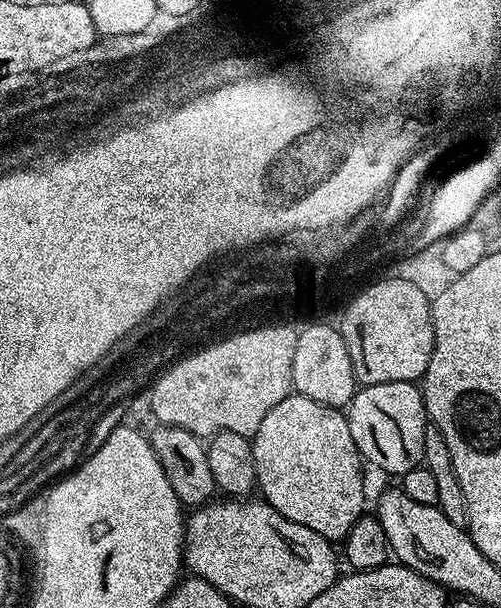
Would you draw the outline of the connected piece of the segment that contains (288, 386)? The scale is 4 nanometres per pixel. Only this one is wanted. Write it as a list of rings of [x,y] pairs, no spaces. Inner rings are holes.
[[[263,331],[232,340],[231,343],[224,343],[222,347],[188,360],[159,384],[159,392],[156,394],[156,411],[161,417],[159,423],[165,426],[191,427],[189,433],[212,431],[217,435],[222,431],[228,431],[248,437],[254,436],[261,421],[265,421],[265,416],[269,414],[269,409],[273,409],[277,401],[285,401],[285,397],[292,394],[291,370],[294,348],[291,332]]]

